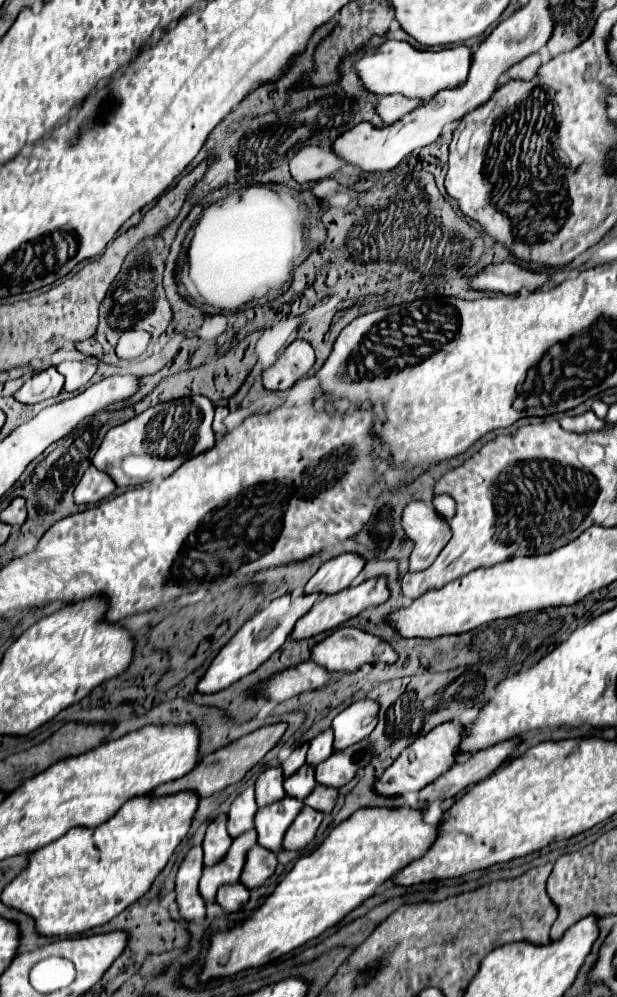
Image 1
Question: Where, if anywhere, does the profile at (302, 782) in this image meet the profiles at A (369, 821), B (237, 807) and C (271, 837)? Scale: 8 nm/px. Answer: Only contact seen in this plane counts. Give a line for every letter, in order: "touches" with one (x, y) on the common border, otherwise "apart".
A: apart
B: apart
C: touches (294, 797)

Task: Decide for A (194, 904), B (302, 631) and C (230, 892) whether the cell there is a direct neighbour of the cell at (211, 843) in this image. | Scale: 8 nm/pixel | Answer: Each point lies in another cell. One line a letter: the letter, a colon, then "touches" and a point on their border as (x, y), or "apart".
A: touches (202, 856)
B: apart
C: apart

